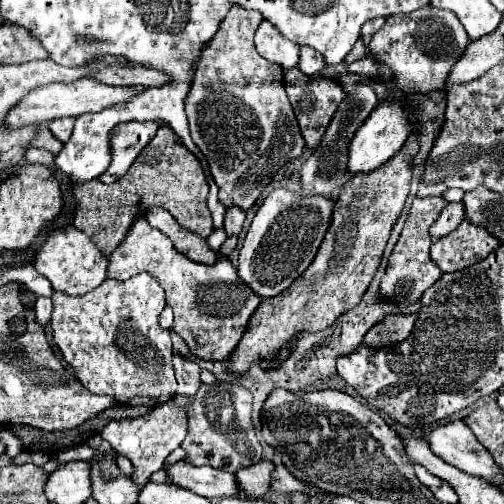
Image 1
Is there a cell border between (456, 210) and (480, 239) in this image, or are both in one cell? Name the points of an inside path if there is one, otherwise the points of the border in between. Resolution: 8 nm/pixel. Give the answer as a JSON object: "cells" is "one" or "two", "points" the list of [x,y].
{"cells":"two","points":[[433,241],[440,240],[440,238],[454,232],[465,219]]}

